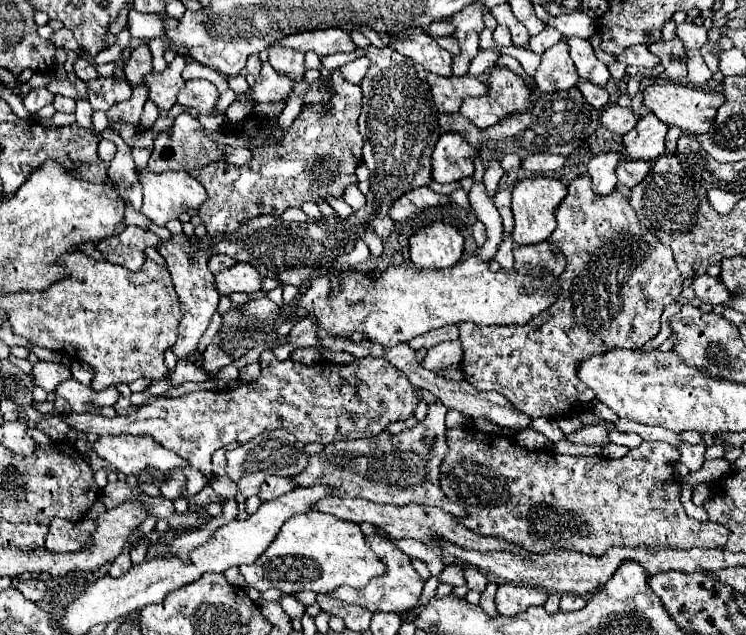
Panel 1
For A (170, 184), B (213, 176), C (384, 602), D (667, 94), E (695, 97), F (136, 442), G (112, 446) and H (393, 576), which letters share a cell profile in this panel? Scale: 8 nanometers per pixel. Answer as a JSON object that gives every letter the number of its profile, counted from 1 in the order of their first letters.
{"A":1,"B":2,"C":3,"D":4,"E":4,"F":5,"G":5,"H":3}

